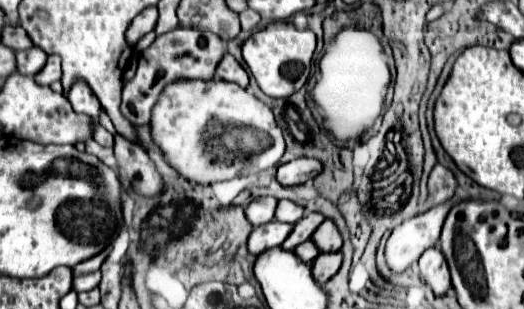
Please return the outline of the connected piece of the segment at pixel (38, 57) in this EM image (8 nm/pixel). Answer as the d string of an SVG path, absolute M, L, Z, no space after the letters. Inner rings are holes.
M31 47L27 51L19 51L17 53L17 71L23 75L37 75L43 67L45 67L47 55L39 49L39 47Z

